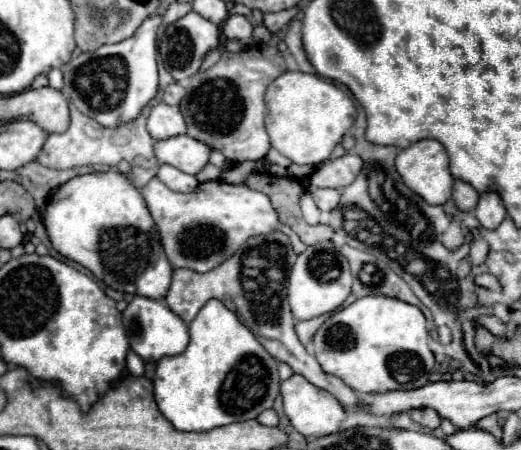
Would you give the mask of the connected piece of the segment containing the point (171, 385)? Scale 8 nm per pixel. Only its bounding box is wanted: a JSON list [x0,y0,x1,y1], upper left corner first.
[154,299,280,431]

